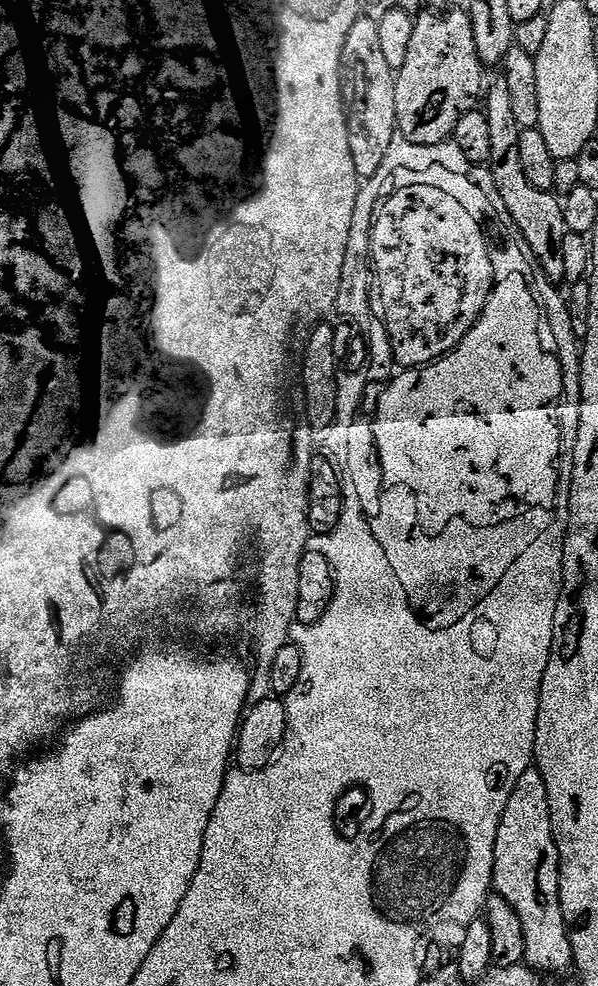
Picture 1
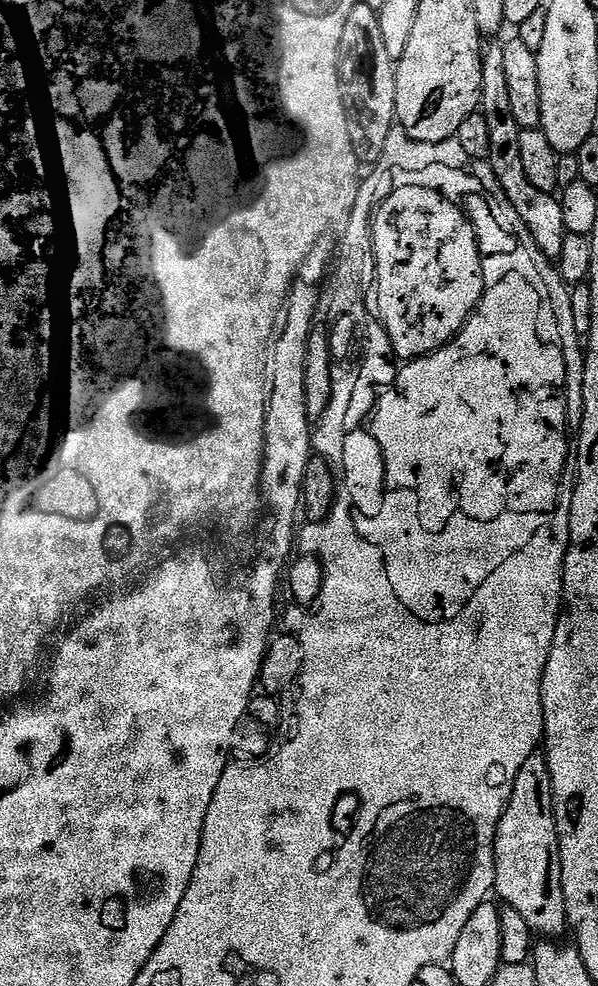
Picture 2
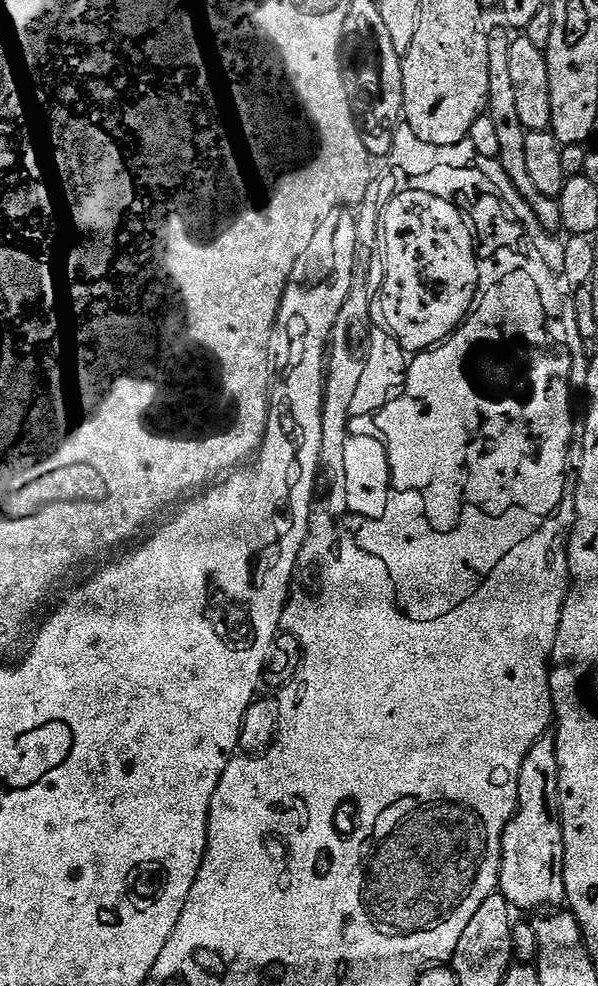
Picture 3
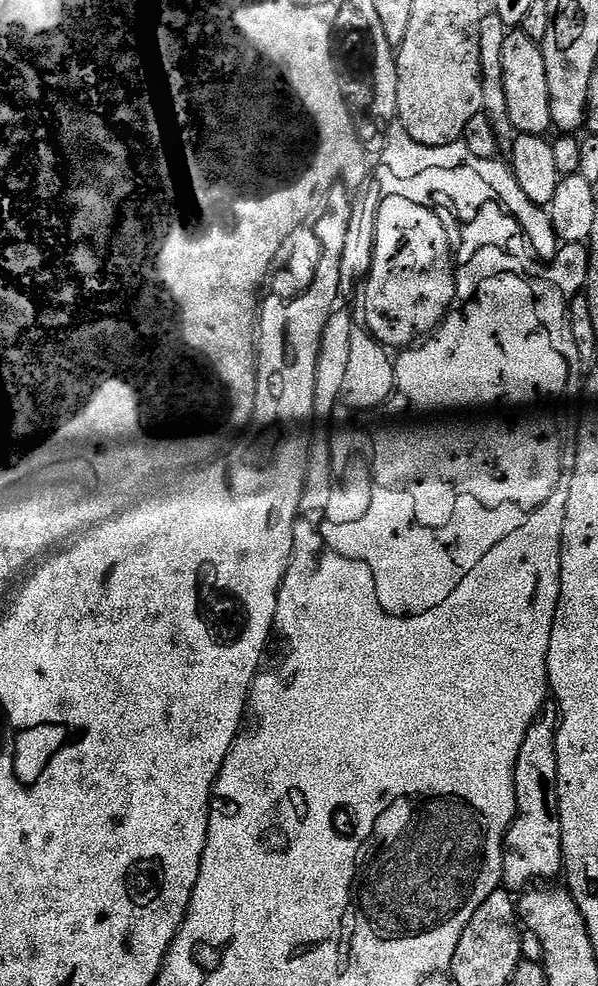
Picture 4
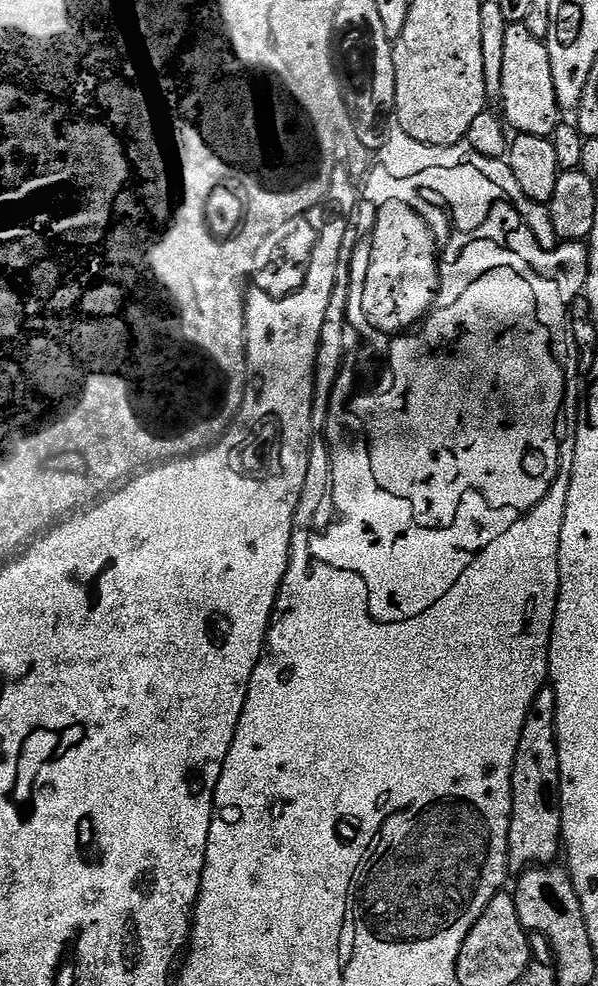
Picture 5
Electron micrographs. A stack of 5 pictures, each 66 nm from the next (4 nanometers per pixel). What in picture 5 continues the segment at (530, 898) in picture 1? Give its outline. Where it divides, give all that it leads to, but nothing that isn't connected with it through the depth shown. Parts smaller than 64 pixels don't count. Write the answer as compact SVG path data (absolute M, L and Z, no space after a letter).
M545 686L534 698L526 726L522 726L522 738L518 742L518 754L512 771L512 817L508 831L508 867L524 870L529 866L548 866L562 852L562 814L560 813L560 763L556 745L556 695L551 686Z

